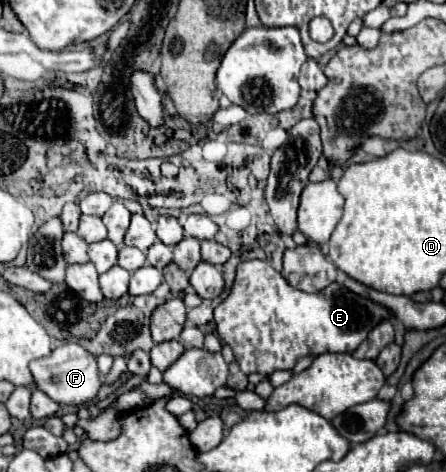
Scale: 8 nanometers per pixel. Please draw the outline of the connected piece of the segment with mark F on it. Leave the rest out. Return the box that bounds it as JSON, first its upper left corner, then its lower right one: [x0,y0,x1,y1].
[30,343,102,405]

